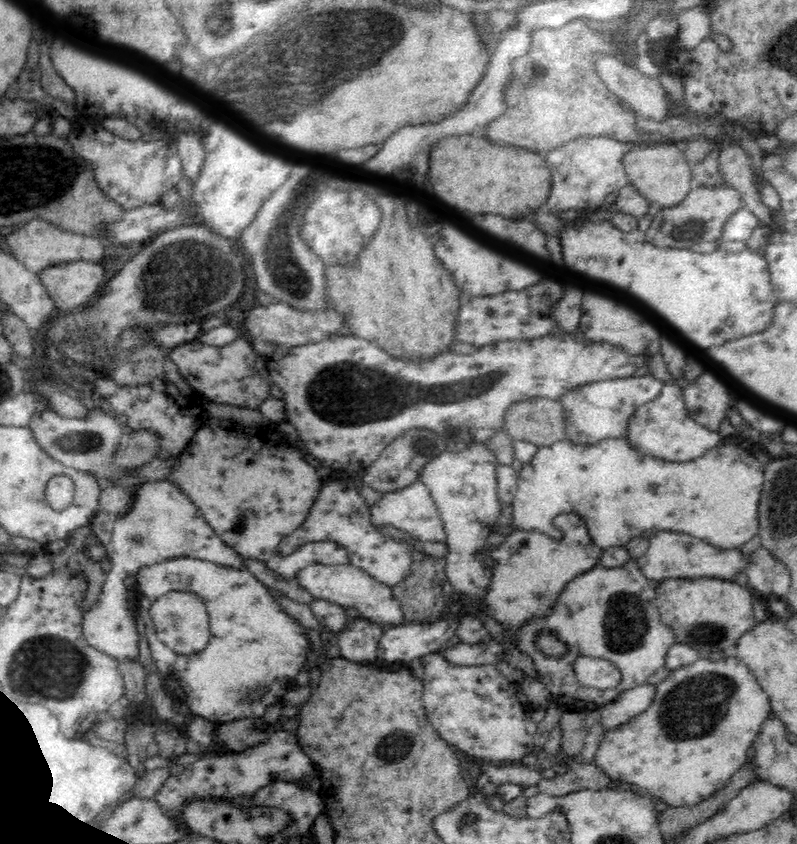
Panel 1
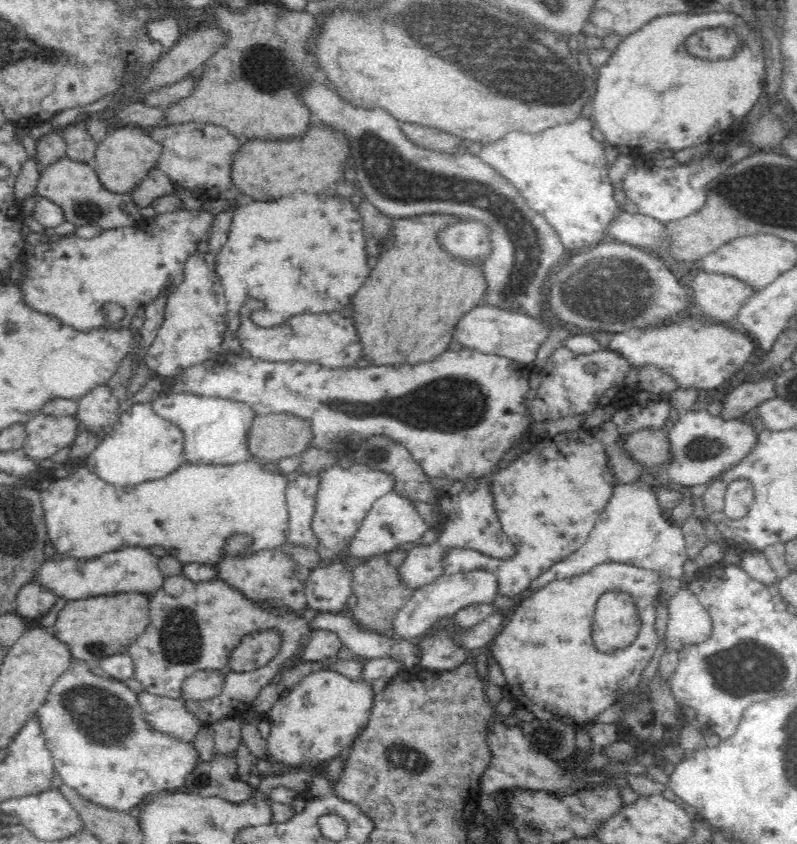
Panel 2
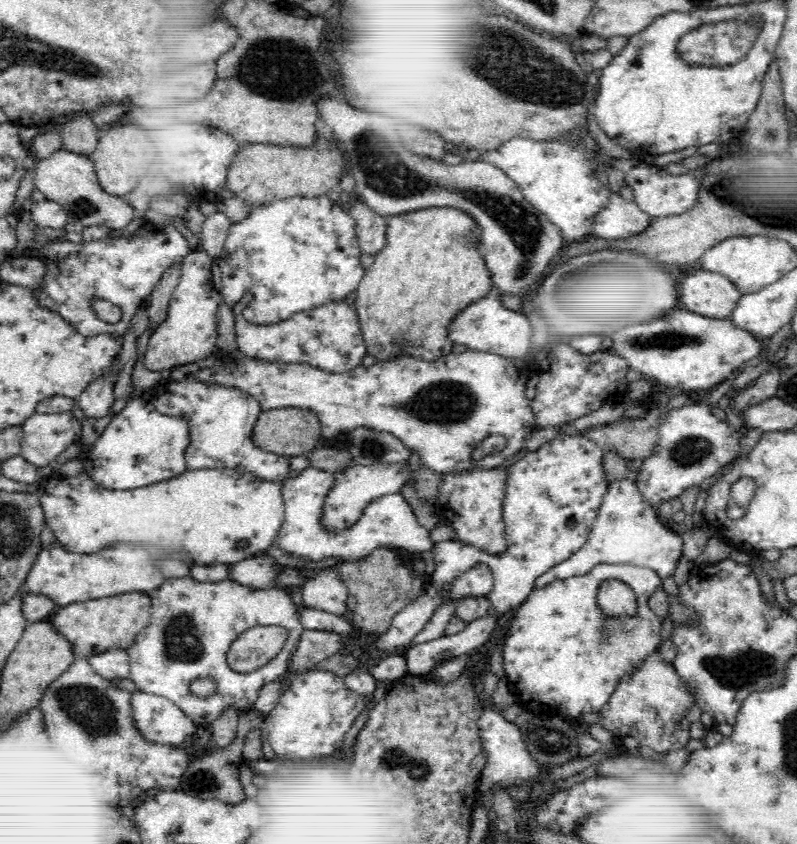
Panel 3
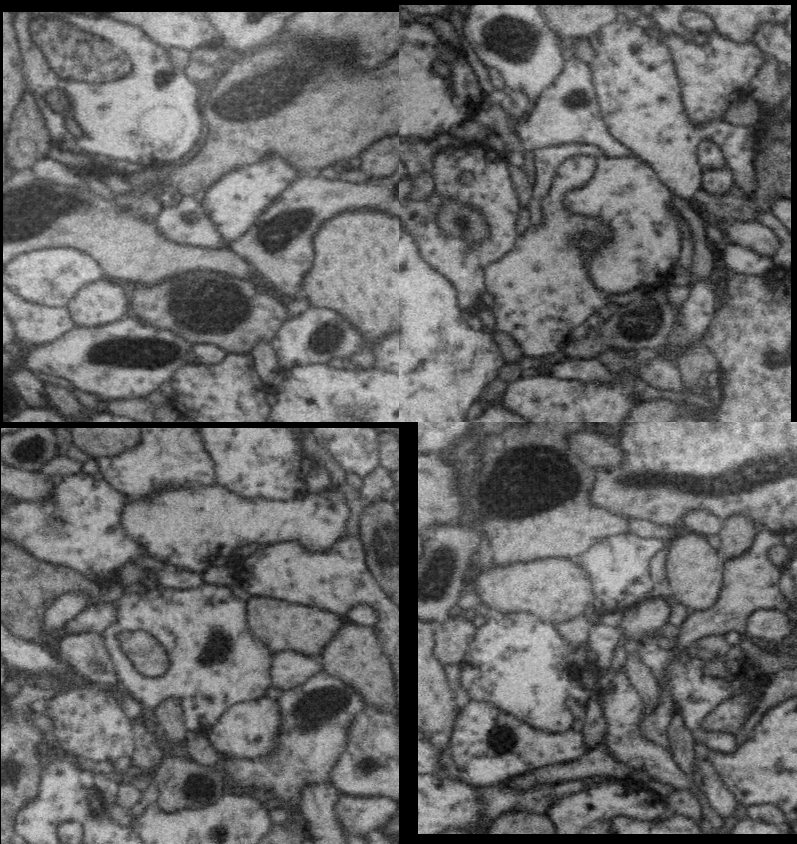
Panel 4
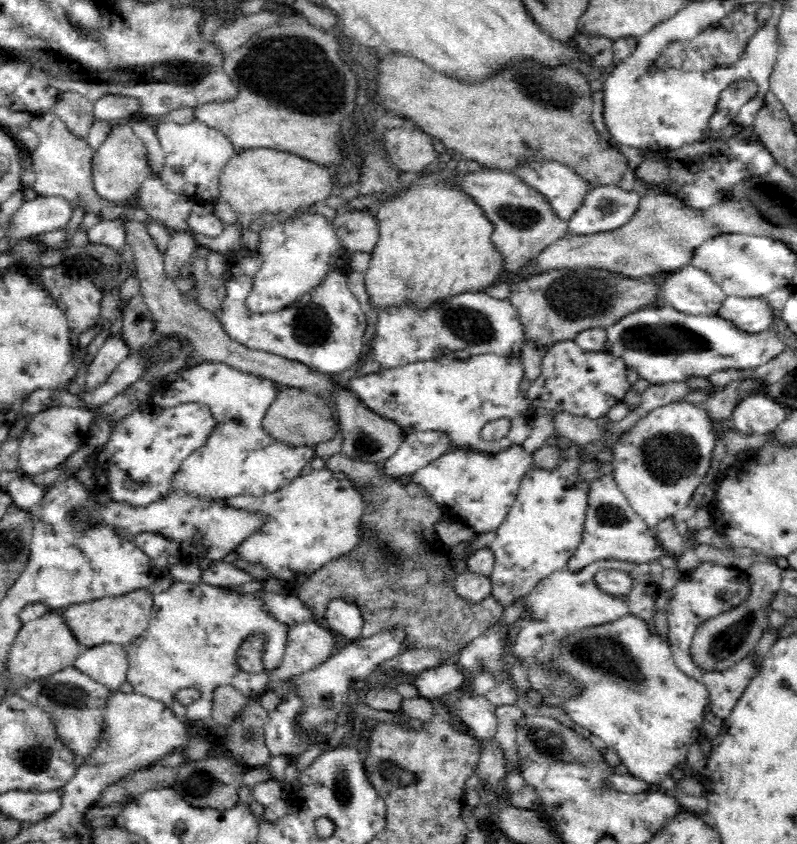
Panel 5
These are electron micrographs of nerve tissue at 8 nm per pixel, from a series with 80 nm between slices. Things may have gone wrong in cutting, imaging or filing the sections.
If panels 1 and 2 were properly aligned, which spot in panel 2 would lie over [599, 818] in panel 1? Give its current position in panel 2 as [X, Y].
[201, 824]

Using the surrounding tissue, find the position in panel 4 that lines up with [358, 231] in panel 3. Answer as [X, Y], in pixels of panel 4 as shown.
[457, 642]

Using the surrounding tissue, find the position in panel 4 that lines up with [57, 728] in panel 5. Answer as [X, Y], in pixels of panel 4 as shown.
[341, 733]

